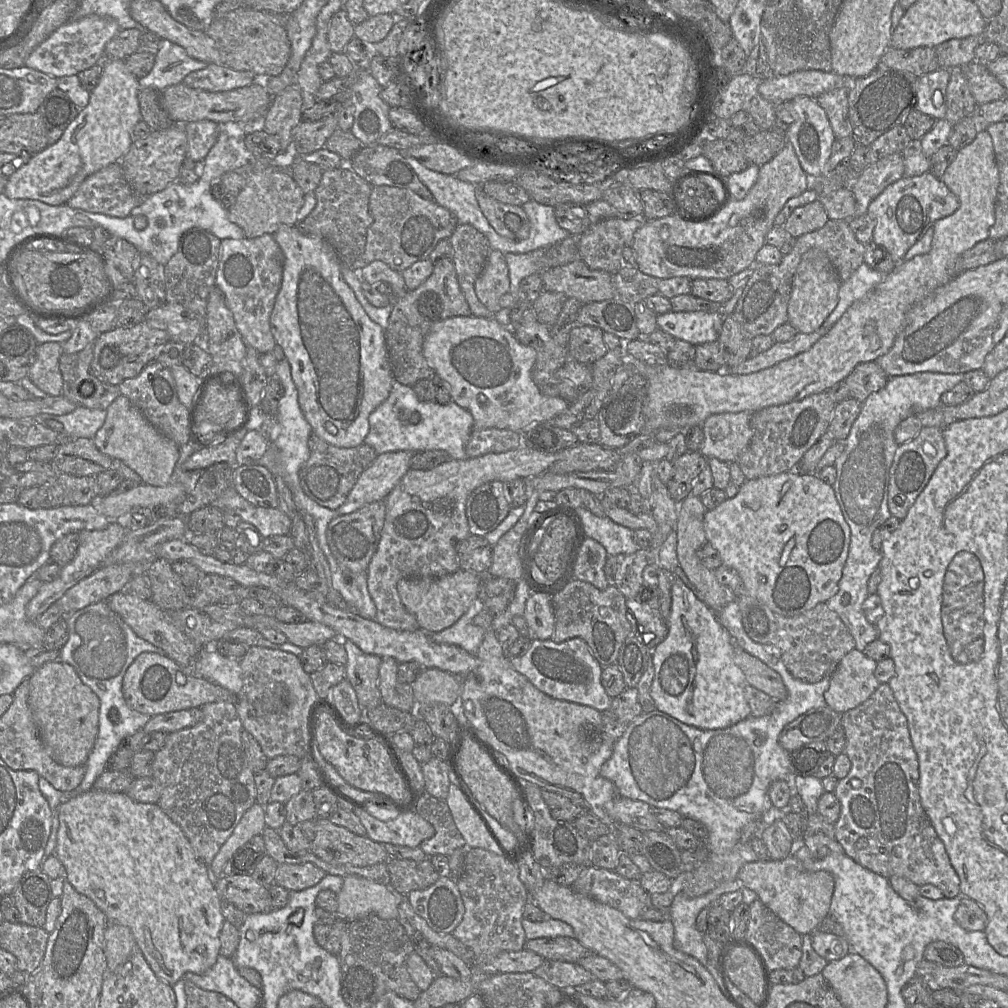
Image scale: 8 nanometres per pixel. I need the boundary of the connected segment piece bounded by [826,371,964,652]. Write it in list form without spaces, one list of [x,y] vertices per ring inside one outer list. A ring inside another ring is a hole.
[[[930,371],[889,377],[885,387],[871,393],[862,403],[861,411],[845,440],[845,449],[833,464],[837,471],[833,488],[845,521],[850,527],[851,537],[847,560],[838,583],[839,590],[826,603],[841,618],[855,640],[855,648],[861,652],[865,650],[869,643],[878,638],[876,626],[871,624],[865,617],[863,603],[869,595],[868,581],[870,576],[879,568],[881,561],[881,551],[877,551],[872,547],[872,536],[874,531],[892,516],[888,508],[888,486],[890,468],[898,448],[894,432],[904,419],[917,413],[940,407],[942,405],[942,394],[952,389],[963,379],[964,373],[949,374]]]

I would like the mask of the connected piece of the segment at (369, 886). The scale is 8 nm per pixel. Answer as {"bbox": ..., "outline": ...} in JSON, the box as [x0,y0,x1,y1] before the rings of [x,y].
{"bbox":[337,875,400,919],"outline":[[[348,875],[337,893],[337,915],[344,919],[376,915],[383,919],[399,917],[400,896],[390,886]]]}

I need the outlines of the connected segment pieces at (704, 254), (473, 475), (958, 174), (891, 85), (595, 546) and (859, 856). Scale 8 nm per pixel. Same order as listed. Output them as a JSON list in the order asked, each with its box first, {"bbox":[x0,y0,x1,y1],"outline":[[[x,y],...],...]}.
[{"bbox":[632,143,807,279],"outline":[[[787,143],[770,161],[760,166],[754,186],[742,200],[731,201],[714,217],[699,223],[685,221],[675,214],[646,220],[635,232],[632,247],[636,252],[637,268],[658,279],[672,277],[729,279],[753,265],[757,252],[765,244],[766,234],[774,227],[774,219],[785,203],[807,190],[807,174],[802,169],[794,147]]]},{"bbox":[368,446,558,631],"outline":[[[520,446],[502,453],[490,453],[461,460],[450,459],[429,470],[410,469],[384,499],[386,516],[380,541],[368,566],[368,590],[376,606],[375,620],[381,625],[398,631],[420,629],[416,617],[407,611],[397,590],[397,584],[406,578],[438,578],[460,569],[456,545],[470,535],[466,517],[466,501],[473,490],[491,482],[509,482],[530,479],[546,472],[557,460],[558,453],[542,453]]]},{"bbox":[643,129,999,443],"outline":[[[987,129],[982,130],[977,133],[976,138],[967,146],[959,149],[957,151],[957,155],[953,162],[949,164],[947,169],[945,170],[942,181],[945,183],[945,185],[949,188],[949,190],[956,195],[956,197],[959,200],[959,207],[957,210],[944,218],[941,218],[937,220],[933,225],[932,228],[934,230],[933,240],[931,249],[928,253],[923,255],[917,255],[913,257],[910,260],[902,261],[900,263],[897,263],[894,270],[885,276],[884,280],[879,283],[875,288],[870,291],[864,298],[861,300],[856,301],[853,303],[845,312],[844,314],[835,322],[835,324],[828,330],[828,332],[822,336],[809,350],[802,352],[790,359],[784,360],[782,362],[777,363],[776,365],[763,369],[758,372],[750,373],[750,374],[731,374],[728,371],[704,371],[699,370],[694,367],[694,365],[691,366],[682,366],[682,367],[672,367],[668,365],[668,363],[663,363],[660,365],[655,366],[646,366],[645,368],[645,375],[648,378],[648,389],[644,401],[643,406],[643,414],[645,418],[645,426],[643,429],[643,432],[652,433],[655,436],[655,440],[657,442],[661,443],[668,443],[678,432],[683,431],[684,428],[691,428],[694,426],[702,426],[704,421],[713,414],[720,414],[725,412],[743,412],[743,411],[749,411],[749,412],[757,412],[763,408],[769,407],[769,406],[777,406],[782,404],[787,404],[794,401],[802,400],[803,398],[818,394],[821,392],[825,392],[832,388],[835,384],[837,384],[840,381],[845,380],[848,375],[853,371],[853,369],[860,363],[863,362],[871,362],[875,361],[878,357],[885,355],[893,346],[894,340],[897,336],[897,334],[900,332],[900,330],[903,328],[904,324],[906,323],[907,319],[907,313],[908,311],[920,300],[922,300],[924,297],[932,293],[934,290],[939,288],[940,286],[945,285],[948,283],[952,278],[954,278],[954,265],[959,258],[965,251],[971,249],[974,247],[975,244],[977,244],[980,241],[986,240],[989,238],[989,230],[991,226],[995,222],[995,198],[997,194],[997,188],[999,185],[999,172],[998,167],[996,165],[995,156],[994,156],[994,147],[993,147],[993,141],[992,137],[987,131]]]},{"bbox":[848,67,918,146],"outline":[[[878,67],[867,76],[857,78],[848,93],[851,137],[856,145],[870,146],[889,130],[903,125],[917,104],[918,77],[908,71]]]},{"bbox":[572,537,609,590],"outline":[[[588,537],[584,538],[578,551],[572,580],[591,583],[599,590],[607,589],[609,584],[604,573],[607,557],[605,548],[599,542]]]},{"bbox":[833,684,960,898],"outline":[[[880,684],[865,702],[843,713],[841,725],[846,738],[844,753],[851,762],[851,768],[846,777],[838,780],[833,792],[841,807],[835,823],[835,839],[843,847],[844,853],[887,880],[892,876],[901,876],[919,887],[932,884],[943,892],[945,898],[956,897],[960,893],[960,879],[922,805],[918,757],[907,718],[890,685]]]}]

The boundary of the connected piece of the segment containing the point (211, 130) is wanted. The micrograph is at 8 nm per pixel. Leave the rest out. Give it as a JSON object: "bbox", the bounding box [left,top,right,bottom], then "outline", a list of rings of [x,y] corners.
{"bbox":[183,120,220,163],"outline":[[[201,120],[186,123],[183,128],[187,136],[186,158],[202,163],[217,140],[220,125],[210,120]]]}

